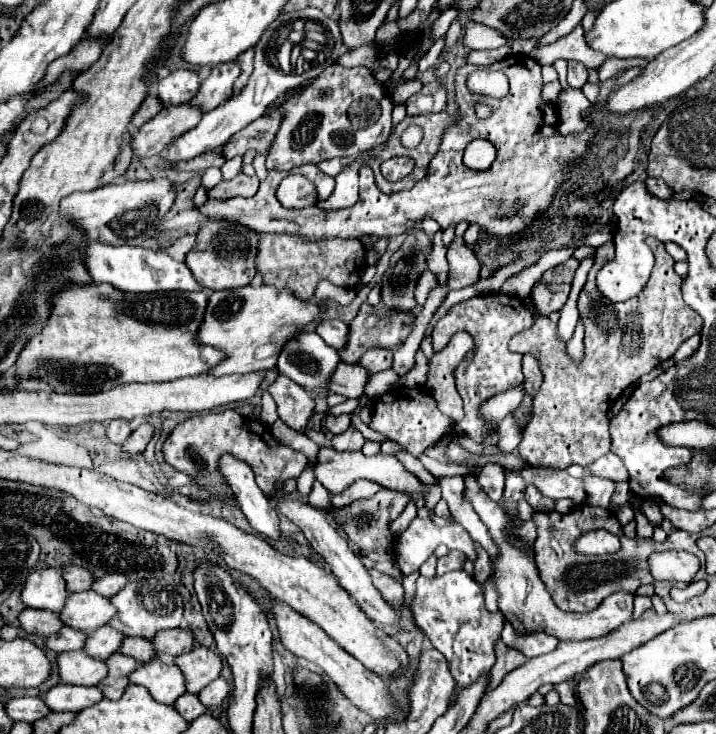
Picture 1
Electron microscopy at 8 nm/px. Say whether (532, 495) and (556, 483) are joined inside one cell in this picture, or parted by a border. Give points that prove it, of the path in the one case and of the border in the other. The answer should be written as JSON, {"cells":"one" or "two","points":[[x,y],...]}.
{"cells":"two","points":[[535,483],[536,488],[539,490],[541,494],[543,494],[545,497],[549,497],[556,501]]}

